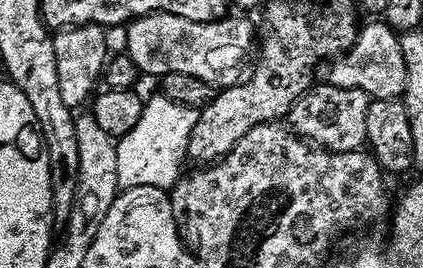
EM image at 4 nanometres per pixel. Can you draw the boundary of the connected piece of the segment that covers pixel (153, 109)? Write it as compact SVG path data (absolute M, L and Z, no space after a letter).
M152 96L144 100L142 116L134 130L116 140L118 182L121 189L154 186L170 190L182 175L180 159L188 155L188 139L194 130L198 112L188 104L179 104L168 96Z

